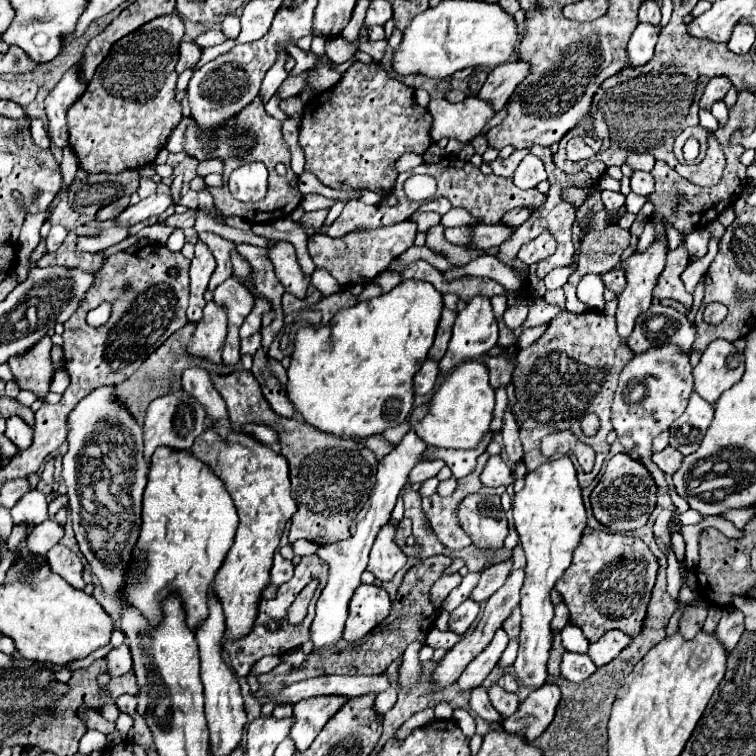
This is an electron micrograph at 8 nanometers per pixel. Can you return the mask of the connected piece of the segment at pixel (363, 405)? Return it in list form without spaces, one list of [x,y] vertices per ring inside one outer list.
[[[404,280],[388,294],[340,310],[326,326],[316,330],[310,326],[298,328],[294,336],[294,352],[286,370],[286,396],[292,402],[294,412],[320,432],[340,438],[358,438],[360,442],[382,434],[390,426],[402,424],[410,416],[414,402],[412,378],[428,356],[442,306],[442,294],[430,282]]]

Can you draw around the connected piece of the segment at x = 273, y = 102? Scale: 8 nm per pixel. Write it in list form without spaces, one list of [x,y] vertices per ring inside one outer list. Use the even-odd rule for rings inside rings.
[[[276,93],[265,105],[265,110],[269,115],[283,122],[288,118],[288,116],[280,109],[279,104],[280,99],[278,97],[278,94]]]

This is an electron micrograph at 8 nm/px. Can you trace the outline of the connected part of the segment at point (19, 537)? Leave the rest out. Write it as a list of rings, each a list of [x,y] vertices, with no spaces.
[[[16,524],[14,528],[12,528],[12,534],[8,536],[8,540],[6,540],[6,544],[8,544],[8,548],[16,548],[22,540],[26,538],[26,526],[22,526],[22,524]]]

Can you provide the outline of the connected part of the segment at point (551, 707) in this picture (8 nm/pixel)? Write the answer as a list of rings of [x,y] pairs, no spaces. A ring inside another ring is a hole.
[[[544,684],[538,690],[534,690],[510,718],[502,722],[502,728],[510,734],[520,734],[528,742],[532,742],[552,722],[558,700],[560,700],[558,686]]]

